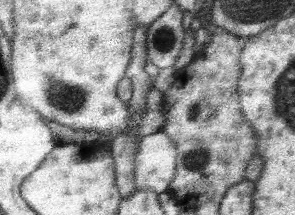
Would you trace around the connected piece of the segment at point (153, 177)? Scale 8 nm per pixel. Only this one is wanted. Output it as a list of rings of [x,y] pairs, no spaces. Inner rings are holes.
[[[160,130],[140,140],[137,155],[136,183],[140,188],[169,192],[180,160],[179,144]]]

